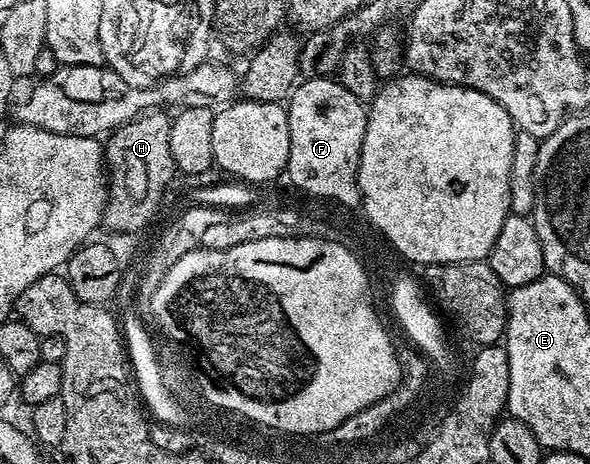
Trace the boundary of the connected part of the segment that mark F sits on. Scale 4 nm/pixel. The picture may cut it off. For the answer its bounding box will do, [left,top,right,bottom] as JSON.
[287,77,366,205]

